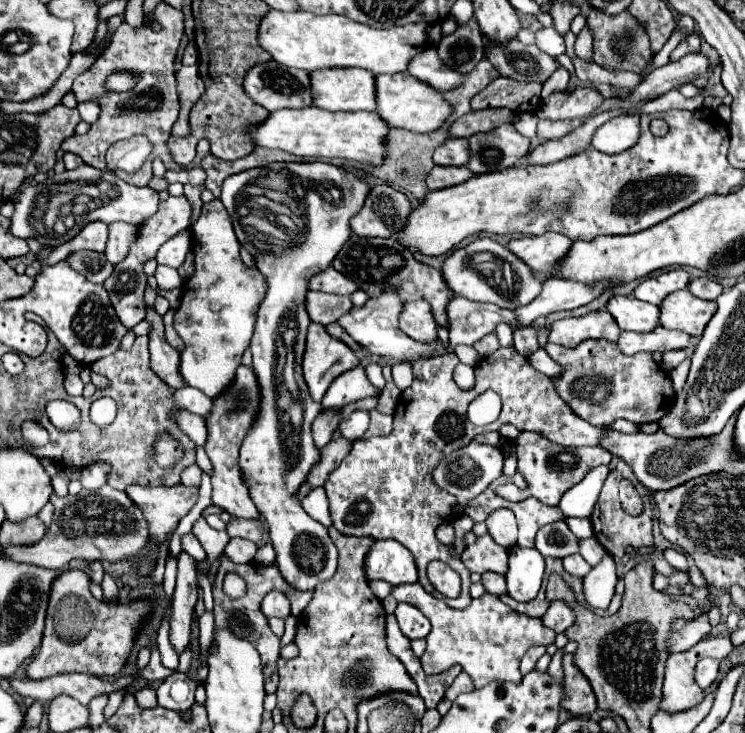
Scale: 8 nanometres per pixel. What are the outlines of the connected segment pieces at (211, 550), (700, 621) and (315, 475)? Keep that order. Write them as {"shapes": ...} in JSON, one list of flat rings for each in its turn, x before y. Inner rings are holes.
{"shapes":[[[203,517,193,525,193,533,197,535,203,549,207,551,207,563,213,565,213,561,223,553,225,545,229,543,229,535,225,531,217,531,217,529,209,527]],[[708,611,701,614,701,617,689,621,689,623,683,623,683,621,675,621,673,625,673,635,669,639,669,649,673,653,677,651,687,651,691,649,697,641,701,641,701,637,705,637,709,631,711,631,711,625,709,625]],[[337,439,337,441,329,441,323,449,321,449,321,459,313,465,313,471,309,471,307,483,311,485,311,489,321,487,327,479,327,473,333,471,343,457,349,453,351,449,351,441,349,439]]]}

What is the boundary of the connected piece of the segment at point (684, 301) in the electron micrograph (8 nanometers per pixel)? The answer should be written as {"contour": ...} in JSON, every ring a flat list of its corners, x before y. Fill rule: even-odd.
{"contour":[[687,289,669,293,661,305,659,323,665,329,679,329,687,335,701,335,709,319,713,317,717,303,693,297]]}

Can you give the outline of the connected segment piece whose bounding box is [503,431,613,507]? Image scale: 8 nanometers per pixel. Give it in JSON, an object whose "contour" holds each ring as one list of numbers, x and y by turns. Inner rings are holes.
{"contour":[[523,431,519,433,517,439,509,441,509,451,503,451,503,457,509,457,509,455,515,455,517,457,517,471,525,477,527,481,527,489,525,493,529,497,535,497,539,499,541,503,545,505,557,505,561,495,573,487,575,483,579,483,583,479,583,475,597,467,597,465,609,465,613,455,603,449,603,447,577,447,577,449,565,449,557,443,551,443,551,441,545,441,541,435,537,433,529,433,529,431]]}

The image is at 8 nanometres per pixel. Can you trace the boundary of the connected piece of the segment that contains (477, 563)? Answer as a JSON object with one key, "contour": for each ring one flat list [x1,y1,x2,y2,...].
{"contour":[[489,533,479,537,463,551,463,563,471,573,507,573,507,561,509,551,497,545]]}

